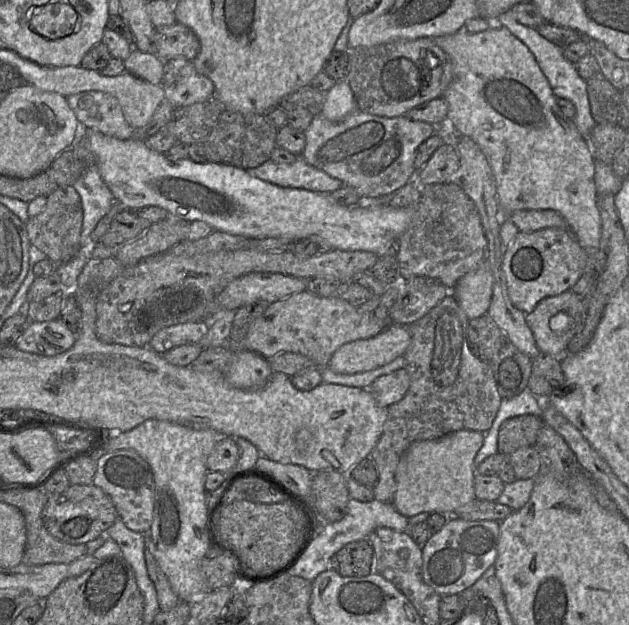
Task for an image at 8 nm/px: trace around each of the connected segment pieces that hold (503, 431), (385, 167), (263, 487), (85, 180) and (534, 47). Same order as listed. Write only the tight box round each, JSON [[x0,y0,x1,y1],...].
[[498,414,543,456],[300,108,436,199],[225,476,286,504],[72,164,116,245],[495,10,596,143]]

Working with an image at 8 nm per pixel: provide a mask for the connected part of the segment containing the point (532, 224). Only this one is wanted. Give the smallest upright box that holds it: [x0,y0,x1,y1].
[508,209,568,232]

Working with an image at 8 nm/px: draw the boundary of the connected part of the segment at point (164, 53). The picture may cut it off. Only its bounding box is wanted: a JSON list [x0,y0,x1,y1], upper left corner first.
[156,23,200,61]

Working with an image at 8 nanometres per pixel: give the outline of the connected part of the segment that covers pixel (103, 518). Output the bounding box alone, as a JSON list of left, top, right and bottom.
[43,484,118,544]

